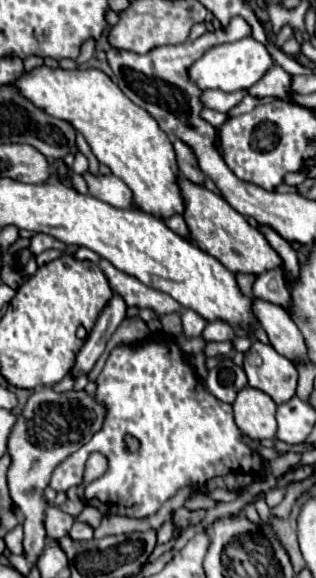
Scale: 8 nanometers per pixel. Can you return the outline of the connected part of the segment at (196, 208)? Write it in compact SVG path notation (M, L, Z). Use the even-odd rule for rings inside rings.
M180 178L178 184L180 184L182 196L186 200L184 220L190 228L190 234L192 234L192 240L196 242L196 246L200 246L204 252L208 252L218 262L222 262L230 272L262 274L264 270L276 270L276 266L284 266L282 258L266 242L266 238L260 234L260 230L250 226L242 214L236 214L236 210L232 210L232 206L228 206L228 202L224 202L222 196L216 196L208 188L188 182L186 178Z

